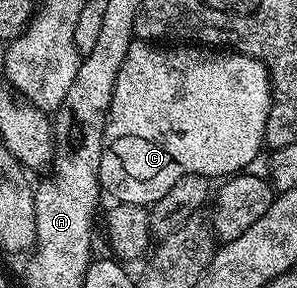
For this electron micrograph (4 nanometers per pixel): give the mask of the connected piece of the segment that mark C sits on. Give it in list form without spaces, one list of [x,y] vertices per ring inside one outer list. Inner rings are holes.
[[[135,41],[131,43],[130,48],[128,49],[128,57],[124,57],[124,65],[120,65],[120,73],[116,77],[116,89],[112,93],[112,105],[110,106],[108,117],[106,118],[106,132],[102,138],[102,156],[100,157],[100,169],[98,170],[98,179],[101,190],[105,192],[105,194],[107,191],[112,197],[111,200],[120,203],[135,203],[137,207],[146,207],[147,205],[153,205],[160,202],[168,193],[168,189],[172,189],[172,185],[176,185],[176,181],[180,181],[180,177],[184,177],[185,175],[204,175],[207,179],[214,181],[217,180],[217,175],[222,175],[221,177],[233,177],[239,173],[245,172],[247,168],[249,168],[246,166],[257,157],[258,150],[263,150],[271,98],[270,74],[266,72],[266,66],[258,59],[242,55],[238,51],[231,51],[229,49],[203,49],[198,45],[155,45],[150,41]]]

